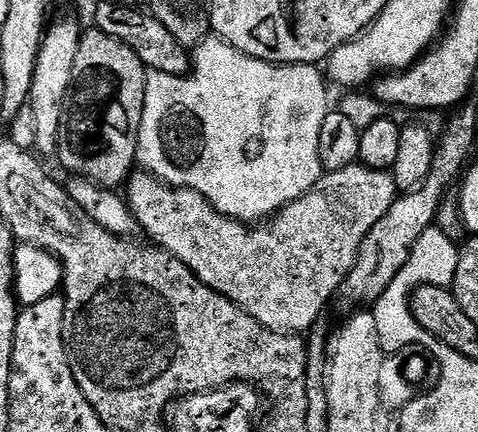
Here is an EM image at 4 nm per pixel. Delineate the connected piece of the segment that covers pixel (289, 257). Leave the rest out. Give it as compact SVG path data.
M363 164L348 165L340 168L339 171L327 171L316 186L305 193L299 199L292 201L291 204L280 210L268 223L258 224L256 227L250 227L244 221L237 221L233 217L228 217L220 213L211 202L203 195L199 195L193 189L178 189L172 185L153 176L152 173L137 171L130 176L127 182L127 204L129 212L133 214L133 220L142 229L147 236L153 237L154 246L166 249L171 255L175 255L183 264L188 267L192 273L196 273L197 278L207 287L211 287L214 293L220 293L221 296L232 301L242 313L249 317L254 317L263 327L267 327L272 333L292 333L294 335L304 334L304 329L309 329L317 321L317 316L325 309L325 304L332 299L333 295L344 286L346 275L354 266L354 261L358 255L358 249L362 245L363 239L371 231L371 227L379 223L387 211L391 209L394 199L399 195L397 184L394 183L392 174L388 170L367 168Z

